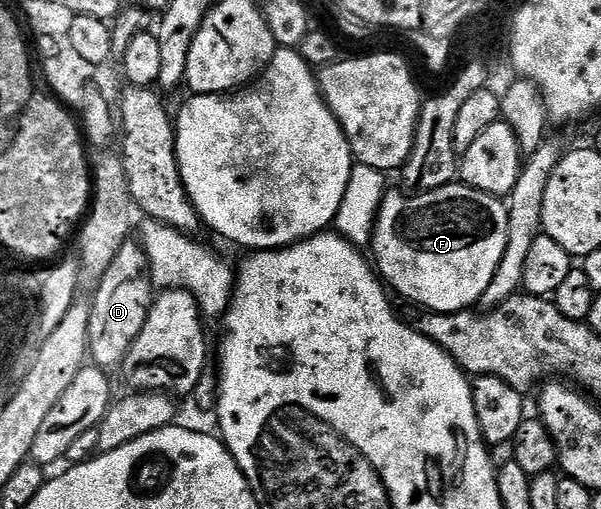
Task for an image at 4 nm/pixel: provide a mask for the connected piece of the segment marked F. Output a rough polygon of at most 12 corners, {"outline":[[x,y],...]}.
{"outline":[[464,183],[386,192],[382,282],[472,310],[507,247],[506,202]]}

